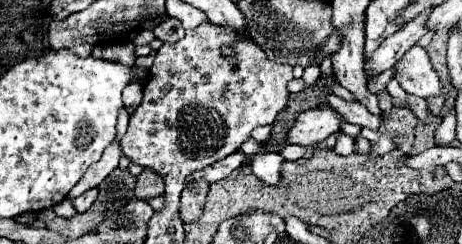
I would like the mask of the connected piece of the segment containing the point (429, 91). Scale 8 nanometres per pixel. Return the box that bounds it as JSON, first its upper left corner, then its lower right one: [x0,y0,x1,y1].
[395,47,441,97]

